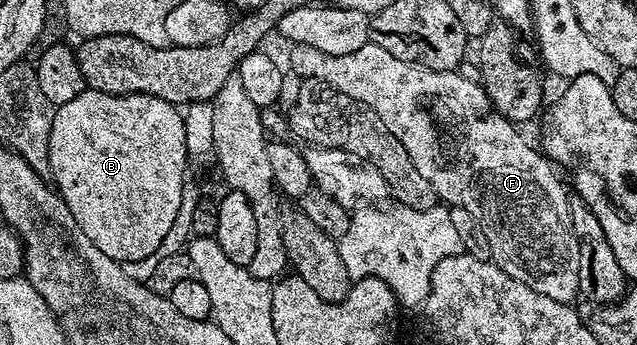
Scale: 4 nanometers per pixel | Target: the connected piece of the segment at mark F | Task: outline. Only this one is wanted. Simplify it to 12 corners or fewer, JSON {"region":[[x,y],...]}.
{"region":[[292,45],[290,70],[379,117],[490,261],[580,297],[556,167],[474,77]]}

